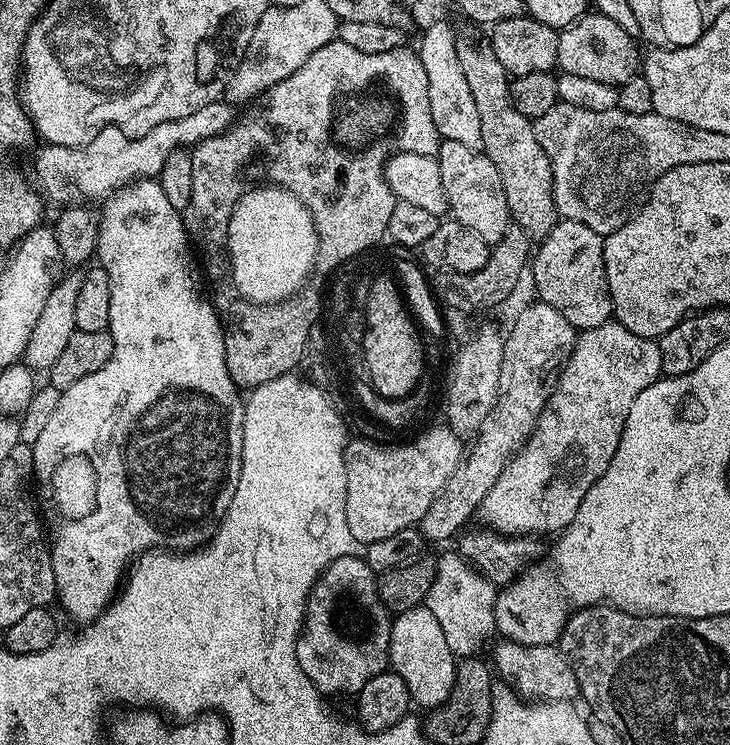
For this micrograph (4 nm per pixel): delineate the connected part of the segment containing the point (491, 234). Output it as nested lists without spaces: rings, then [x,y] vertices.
[[[449,140],[440,141],[440,149],[435,154],[438,162],[438,170],[442,174],[442,190],[448,199],[448,212],[451,219],[457,220],[466,230],[474,230],[482,242],[489,246],[497,244],[504,235],[508,233],[510,227],[510,213],[506,202],[506,190],[502,186],[502,174],[494,162],[484,155],[483,151],[462,146],[462,142],[450,142]]]

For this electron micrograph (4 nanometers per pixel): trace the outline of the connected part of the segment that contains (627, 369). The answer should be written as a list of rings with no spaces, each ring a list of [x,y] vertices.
[[[615,322],[583,329],[577,335],[570,358],[560,370],[558,383],[542,410],[536,429],[508,463],[506,470],[498,474],[498,482],[490,486],[490,494],[482,498],[478,509],[478,520],[484,523],[481,525],[499,532],[501,536],[539,537],[540,532],[559,533],[574,514],[578,514],[578,506],[582,506],[582,498],[586,498],[590,486],[606,474],[606,466],[610,466],[610,458],[614,458],[614,450],[618,450],[618,442],[626,426],[626,414],[630,414],[634,398],[638,398],[646,386],[661,376],[660,346],[656,340],[630,334],[626,326]]]

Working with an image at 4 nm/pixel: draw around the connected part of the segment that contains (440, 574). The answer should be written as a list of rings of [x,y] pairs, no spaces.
[[[452,552],[437,557],[434,582],[427,591],[424,605],[440,623],[444,637],[455,657],[472,658],[479,653],[477,651],[482,643],[495,631],[493,606],[496,603],[498,590],[459,553]]]

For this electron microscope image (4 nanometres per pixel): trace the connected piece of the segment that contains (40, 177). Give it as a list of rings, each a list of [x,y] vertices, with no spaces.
[[[228,102],[220,103],[202,106],[194,110],[194,114],[186,114],[186,118],[174,118],[174,122],[162,122],[162,126],[154,126],[154,130],[141,136],[130,137],[120,128],[106,126],[98,130],[98,134],[94,134],[90,143],[83,144],[80,148],[44,144],[36,156],[35,187],[49,201],[52,199],[56,206],[72,206],[83,201],[80,200],[83,196],[100,202],[137,180],[159,177],[160,164],[166,162],[175,148],[191,149],[206,138],[214,138],[232,127],[233,105]]]

